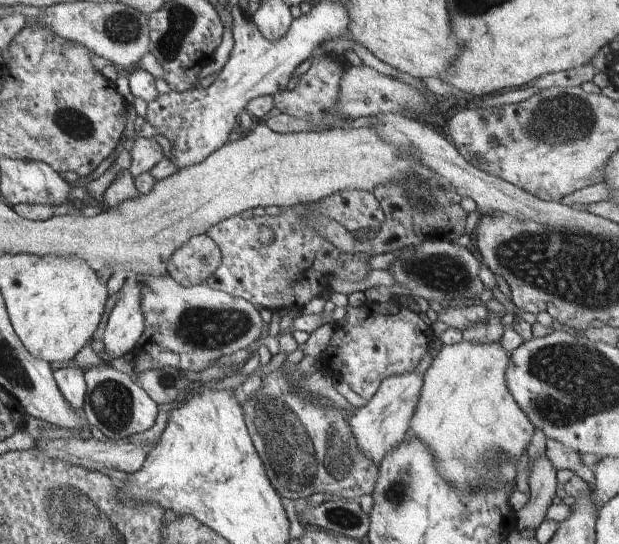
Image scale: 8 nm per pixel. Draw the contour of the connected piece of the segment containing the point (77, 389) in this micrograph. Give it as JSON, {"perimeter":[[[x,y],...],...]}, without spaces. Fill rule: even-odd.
{"perimeter":[[[77,367],[59,369],[55,373],[60,395],[70,404],[73,410],[81,410],[86,405],[88,387],[84,379],[85,371]]]}

